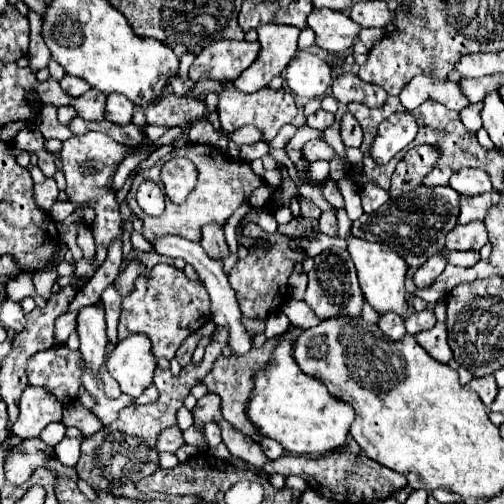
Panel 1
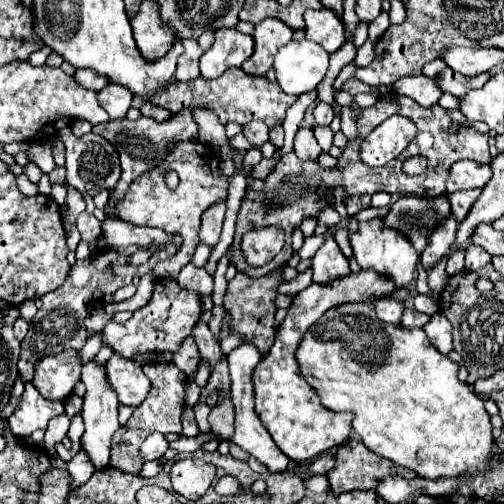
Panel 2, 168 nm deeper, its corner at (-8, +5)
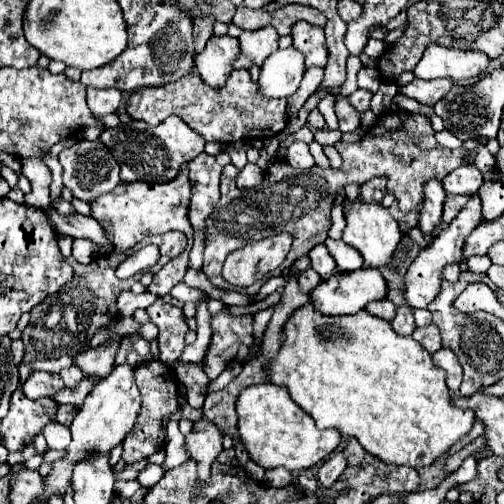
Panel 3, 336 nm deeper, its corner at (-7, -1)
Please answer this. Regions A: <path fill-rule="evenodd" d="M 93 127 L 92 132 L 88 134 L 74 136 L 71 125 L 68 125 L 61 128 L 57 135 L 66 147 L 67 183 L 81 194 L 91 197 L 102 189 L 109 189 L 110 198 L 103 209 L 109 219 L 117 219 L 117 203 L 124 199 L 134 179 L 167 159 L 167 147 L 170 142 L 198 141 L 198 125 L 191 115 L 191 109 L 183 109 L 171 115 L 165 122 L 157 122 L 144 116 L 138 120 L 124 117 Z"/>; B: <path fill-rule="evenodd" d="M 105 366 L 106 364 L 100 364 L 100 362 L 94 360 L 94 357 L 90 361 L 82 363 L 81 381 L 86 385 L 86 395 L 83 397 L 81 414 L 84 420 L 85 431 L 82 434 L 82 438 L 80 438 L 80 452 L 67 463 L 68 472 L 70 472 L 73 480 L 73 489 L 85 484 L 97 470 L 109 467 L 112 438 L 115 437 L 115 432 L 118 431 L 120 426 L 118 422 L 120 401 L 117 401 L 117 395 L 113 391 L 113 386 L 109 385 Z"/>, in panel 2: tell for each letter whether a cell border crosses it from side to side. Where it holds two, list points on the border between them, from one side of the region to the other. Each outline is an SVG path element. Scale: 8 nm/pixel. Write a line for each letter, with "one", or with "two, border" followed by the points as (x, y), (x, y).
A: two, border (92, 132), (94, 131), (105, 137), (115, 148), (118, 155), (120, 174), (110, 189)
B: two, border (82, 446), (89, 458), (97, 469)

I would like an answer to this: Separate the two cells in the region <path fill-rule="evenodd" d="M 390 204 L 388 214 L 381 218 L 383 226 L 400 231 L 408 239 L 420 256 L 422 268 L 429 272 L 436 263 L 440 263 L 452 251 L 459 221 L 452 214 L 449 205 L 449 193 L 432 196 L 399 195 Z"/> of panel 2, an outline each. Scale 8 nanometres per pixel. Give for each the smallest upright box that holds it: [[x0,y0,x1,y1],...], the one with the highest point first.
[[381,193,452,256],[419,215,459,272]]

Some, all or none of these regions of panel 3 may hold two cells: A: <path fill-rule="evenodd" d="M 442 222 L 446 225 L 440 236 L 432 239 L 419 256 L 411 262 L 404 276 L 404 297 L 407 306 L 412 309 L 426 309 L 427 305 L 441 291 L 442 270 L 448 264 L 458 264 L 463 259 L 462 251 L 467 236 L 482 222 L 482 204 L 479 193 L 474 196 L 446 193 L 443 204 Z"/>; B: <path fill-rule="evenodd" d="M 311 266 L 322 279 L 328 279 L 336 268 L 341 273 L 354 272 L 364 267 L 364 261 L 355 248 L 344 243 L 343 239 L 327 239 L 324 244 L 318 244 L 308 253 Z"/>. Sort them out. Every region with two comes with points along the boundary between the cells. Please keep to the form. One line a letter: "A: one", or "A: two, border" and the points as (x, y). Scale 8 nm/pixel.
A: two, border (470, 196), (454, 218), (446, 225)
B: two, border (324, 242), (326, 250), (334, 260), (336, 267)

